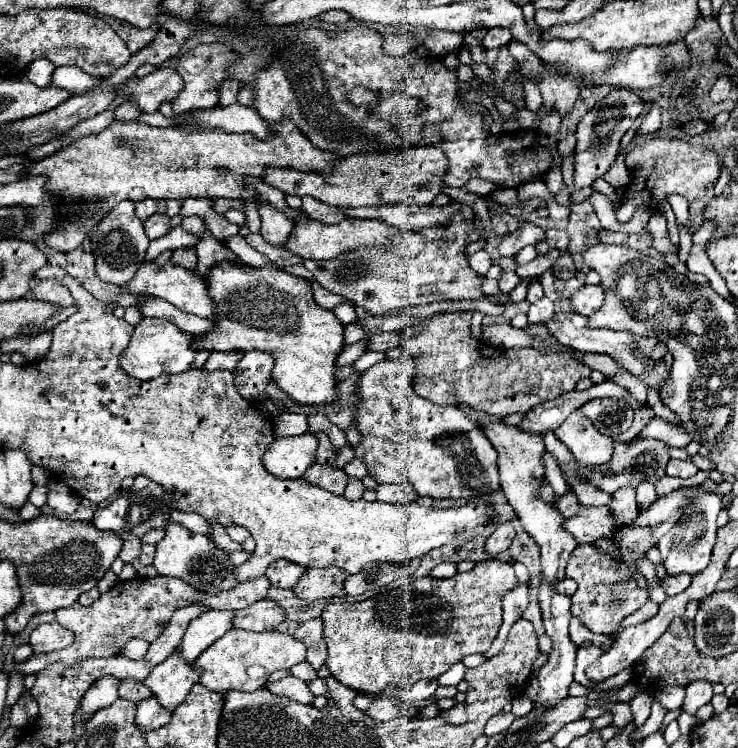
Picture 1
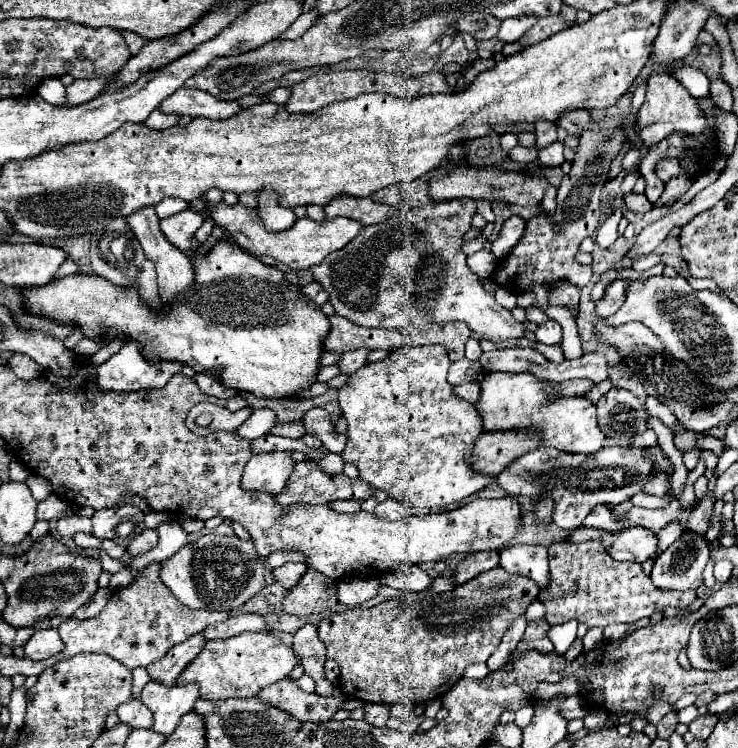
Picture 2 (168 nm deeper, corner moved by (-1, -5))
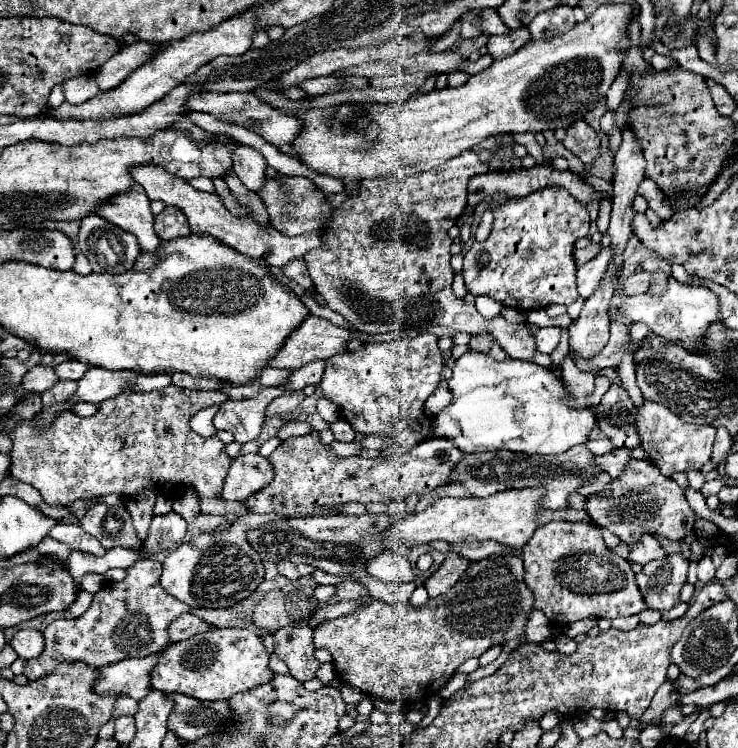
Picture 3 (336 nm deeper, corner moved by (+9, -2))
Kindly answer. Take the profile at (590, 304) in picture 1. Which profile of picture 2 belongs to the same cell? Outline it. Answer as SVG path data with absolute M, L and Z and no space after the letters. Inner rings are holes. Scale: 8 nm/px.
M615 280L609 288L607 294L603 296L603 302L597 302L597 316L599 318L609 318L611 314L615 314L623 300L625 300L625 292L627 292L627 280Z

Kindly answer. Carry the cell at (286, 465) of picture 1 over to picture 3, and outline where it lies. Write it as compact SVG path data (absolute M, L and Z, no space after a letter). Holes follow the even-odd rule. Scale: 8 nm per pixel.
M259 453L239 455L233 459L229 473L223 485L223 499L229 501L245 501L249 495L257 493L273 479L273 467L269 467L269 459Z

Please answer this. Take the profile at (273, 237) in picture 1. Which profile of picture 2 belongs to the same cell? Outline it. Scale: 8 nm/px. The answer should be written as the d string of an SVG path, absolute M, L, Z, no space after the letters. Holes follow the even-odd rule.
M261 190L259 192L259 216L263 220L263 224L267 226L267 230L279 232L279 230L287 230L293 226L295 212L291 208L283 208L279 204L279 194L273 190Z

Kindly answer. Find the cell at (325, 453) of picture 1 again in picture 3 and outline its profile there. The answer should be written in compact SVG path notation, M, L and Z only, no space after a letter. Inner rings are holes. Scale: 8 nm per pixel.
M289 421L281 427L279 431L279 439L285 441L289 437L299 437L299 435L309 435L313 431L313 427L309 423L301 423L301 421Z

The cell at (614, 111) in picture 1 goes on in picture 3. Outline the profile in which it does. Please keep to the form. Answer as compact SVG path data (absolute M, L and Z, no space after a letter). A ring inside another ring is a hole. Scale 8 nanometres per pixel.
M547 187L537 193L531 193L523 199L511 199L493 209L495 225L487 241L471 245L465 253L463 277L469 293L473 295L489 295L507 307L515 307L519 311L541 309L551 303L571 305L579 293L575 285L577 267L573 261L573 243L589 233L589 211L581 207L573 195L569 195L563 187Z

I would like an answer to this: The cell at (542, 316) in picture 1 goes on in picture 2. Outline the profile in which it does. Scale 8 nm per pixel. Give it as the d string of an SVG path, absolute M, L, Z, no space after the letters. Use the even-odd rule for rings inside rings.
M553 320L541 324L541 326L535 330L535 336L537 336L537 340L539 340L541 344L551 344L551 346L561 344L561 340L563 340L561 326L559 326L557 322L553 322Z

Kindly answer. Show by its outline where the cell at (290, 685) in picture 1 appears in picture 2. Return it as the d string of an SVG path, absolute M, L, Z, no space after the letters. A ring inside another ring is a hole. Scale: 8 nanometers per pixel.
M279 680L263 688L257 698L267 706L279 706L299 722L329 722L337 710L343 708L345 696L319 696L307 694L293 680Z

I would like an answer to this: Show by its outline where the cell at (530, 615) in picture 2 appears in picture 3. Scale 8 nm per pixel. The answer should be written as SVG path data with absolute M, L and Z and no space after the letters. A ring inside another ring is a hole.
M535 609L529 619L527 619L527 627L525 627L525 637L529 643L539 643L547 637L551 637L553 627L549 623L549 619L543 615L543 611Z

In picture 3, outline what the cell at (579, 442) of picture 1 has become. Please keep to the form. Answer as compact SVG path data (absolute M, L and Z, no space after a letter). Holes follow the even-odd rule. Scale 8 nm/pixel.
M467 351L453 367L449 389L453 401L437 415L435 435L453 439L465 453L507 449L527 455L557 455L583 445L595 427L593 411L575 407L563 381L529 361L511 357L495 361L485 353ZM449 421L455 421L459 429L451 429Z

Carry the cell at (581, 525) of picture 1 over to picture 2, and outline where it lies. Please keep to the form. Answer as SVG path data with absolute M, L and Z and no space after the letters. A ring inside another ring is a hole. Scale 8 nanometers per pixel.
M629 528L625 532L615 534L615 544L607 548L607 552L619 562L637 562L657 558L659 540L647 528Z

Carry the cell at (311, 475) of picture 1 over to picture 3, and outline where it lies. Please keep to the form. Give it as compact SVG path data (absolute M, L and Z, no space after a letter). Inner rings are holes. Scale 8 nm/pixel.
M313 431L305 437L291 437L283 441L269 457L275 479L261 491L253 493L245 505L255 513L281 513L285 517L297 517L311 511L317 505L339 505L345 501L369 503L393 499L407 499L409 495L425 495L437 487L453 481L453 467L465 457L465 453L451 439L427 439L413 447L405 455L391 459L365 459L365 457L337 457L329 445L321 445L319 433Z

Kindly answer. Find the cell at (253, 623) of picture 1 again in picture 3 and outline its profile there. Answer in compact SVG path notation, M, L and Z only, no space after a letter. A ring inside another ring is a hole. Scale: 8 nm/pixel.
M187 613L187 615L181 615L179 619L175 619L171 625L169 625L169 639L171 643L177 643L177 641L185 641L197 633L205 633L205 631L211 631L213 625L209 625L207 621Z

